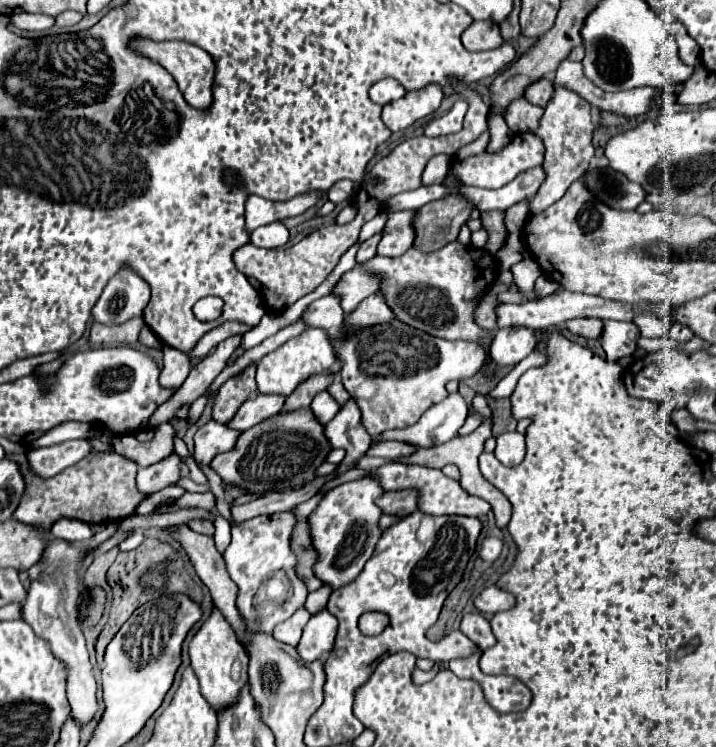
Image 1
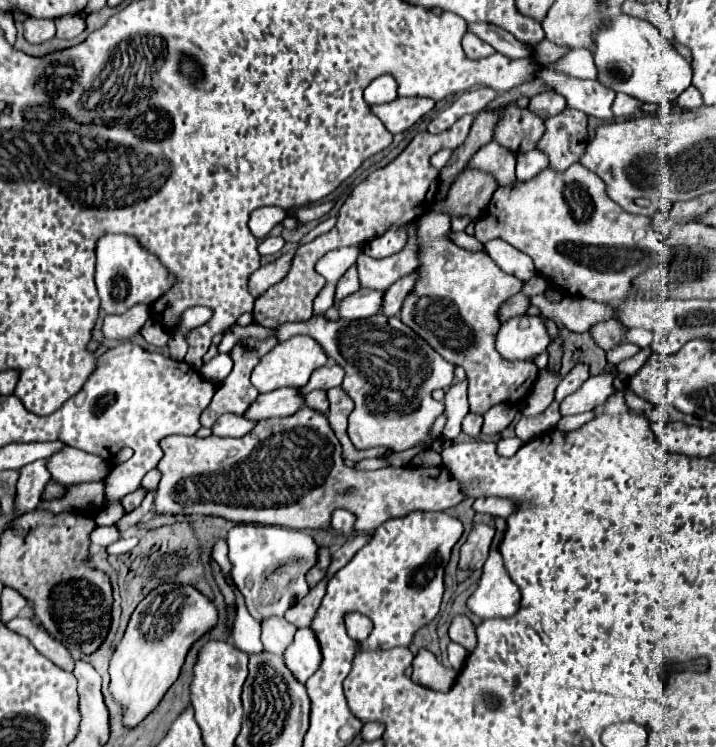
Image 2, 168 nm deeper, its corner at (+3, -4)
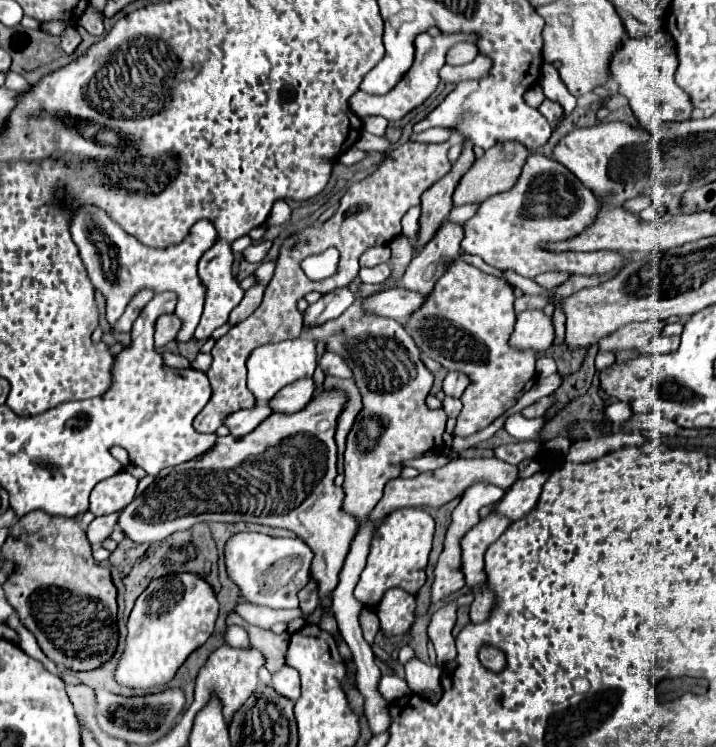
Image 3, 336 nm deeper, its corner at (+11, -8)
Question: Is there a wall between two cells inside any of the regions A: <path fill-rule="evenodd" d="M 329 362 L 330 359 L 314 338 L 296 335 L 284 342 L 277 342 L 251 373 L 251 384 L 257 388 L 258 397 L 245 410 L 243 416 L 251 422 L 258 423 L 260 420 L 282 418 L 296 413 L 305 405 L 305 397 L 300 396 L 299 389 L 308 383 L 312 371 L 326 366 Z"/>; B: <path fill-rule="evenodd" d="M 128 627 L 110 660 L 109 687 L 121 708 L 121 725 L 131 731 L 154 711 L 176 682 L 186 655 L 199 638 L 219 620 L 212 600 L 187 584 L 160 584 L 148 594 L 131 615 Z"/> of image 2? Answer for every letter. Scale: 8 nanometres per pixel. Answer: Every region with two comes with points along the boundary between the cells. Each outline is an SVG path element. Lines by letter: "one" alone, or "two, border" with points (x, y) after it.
A: two, border (298, 389), (284, 386), (275, 390), (258, 393)
B: one

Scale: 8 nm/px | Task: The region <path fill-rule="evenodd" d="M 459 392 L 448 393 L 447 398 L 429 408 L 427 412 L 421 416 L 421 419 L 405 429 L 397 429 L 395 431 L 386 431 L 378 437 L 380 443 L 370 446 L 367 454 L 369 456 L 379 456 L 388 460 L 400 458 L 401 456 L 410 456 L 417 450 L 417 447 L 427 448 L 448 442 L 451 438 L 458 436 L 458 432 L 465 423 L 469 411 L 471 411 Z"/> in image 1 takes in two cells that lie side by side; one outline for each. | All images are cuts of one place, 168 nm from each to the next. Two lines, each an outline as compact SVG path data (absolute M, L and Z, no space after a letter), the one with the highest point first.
M457 391L448 393L445 400L429 408L416 424L405 429L386 431L378 437L379 441L398 440L422 448L448 442L458 436L471 411L461 396Z
M386 440L380 441L380 443L375 446L370 446L367 454L369 454L369 456L379 456L381 458L387 458L388 460L394 460L401 456L410 456L415 450L417 450L417 446L411 445L407 442Z

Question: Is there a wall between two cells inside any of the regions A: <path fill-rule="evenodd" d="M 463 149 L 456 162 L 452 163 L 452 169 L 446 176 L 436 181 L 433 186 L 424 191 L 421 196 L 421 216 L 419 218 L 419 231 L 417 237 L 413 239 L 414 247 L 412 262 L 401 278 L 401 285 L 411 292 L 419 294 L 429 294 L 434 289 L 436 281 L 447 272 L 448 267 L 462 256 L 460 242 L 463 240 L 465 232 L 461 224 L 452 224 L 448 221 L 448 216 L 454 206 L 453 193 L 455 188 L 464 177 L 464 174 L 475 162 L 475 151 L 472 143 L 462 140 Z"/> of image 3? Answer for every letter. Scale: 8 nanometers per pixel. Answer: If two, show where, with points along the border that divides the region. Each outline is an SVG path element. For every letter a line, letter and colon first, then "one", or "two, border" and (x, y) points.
A: two, border (447, 219), (432, 237), (415, 255)

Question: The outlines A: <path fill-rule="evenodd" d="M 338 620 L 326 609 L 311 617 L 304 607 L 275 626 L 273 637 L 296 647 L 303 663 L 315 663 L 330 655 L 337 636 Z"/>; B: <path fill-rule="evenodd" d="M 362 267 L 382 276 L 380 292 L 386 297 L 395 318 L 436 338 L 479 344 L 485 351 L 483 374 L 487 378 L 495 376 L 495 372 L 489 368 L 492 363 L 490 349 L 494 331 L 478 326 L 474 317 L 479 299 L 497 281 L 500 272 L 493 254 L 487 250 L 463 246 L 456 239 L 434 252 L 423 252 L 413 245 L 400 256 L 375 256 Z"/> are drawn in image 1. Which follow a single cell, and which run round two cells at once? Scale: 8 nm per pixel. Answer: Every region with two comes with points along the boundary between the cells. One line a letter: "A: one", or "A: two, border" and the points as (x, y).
A: two, border (311, 617), (302, 628), (300, 639), (296, 646)
B: one

